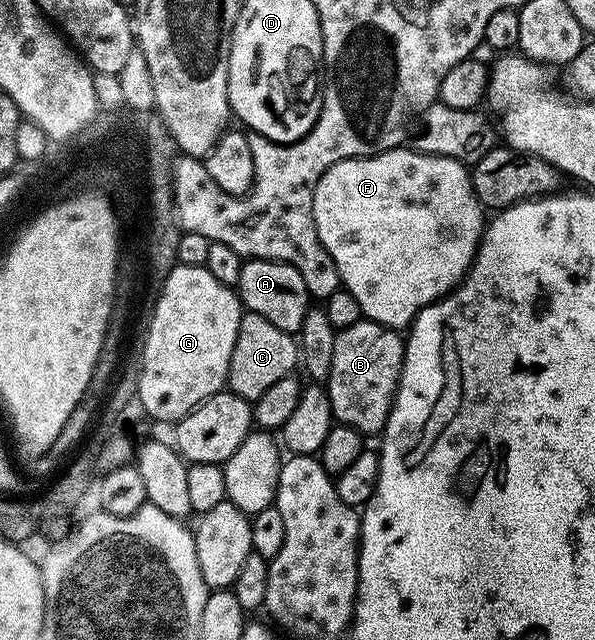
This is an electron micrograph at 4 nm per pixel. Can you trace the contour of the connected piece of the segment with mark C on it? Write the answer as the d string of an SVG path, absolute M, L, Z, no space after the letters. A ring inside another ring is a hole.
M244 310L241 325L237 329L237 341L233 345L233 353L229 357L226 386L242 399L254 401L265 393L281 377L292 374L300 366L300 344L292 332L277 329L270 321L265 321L261 313Z

